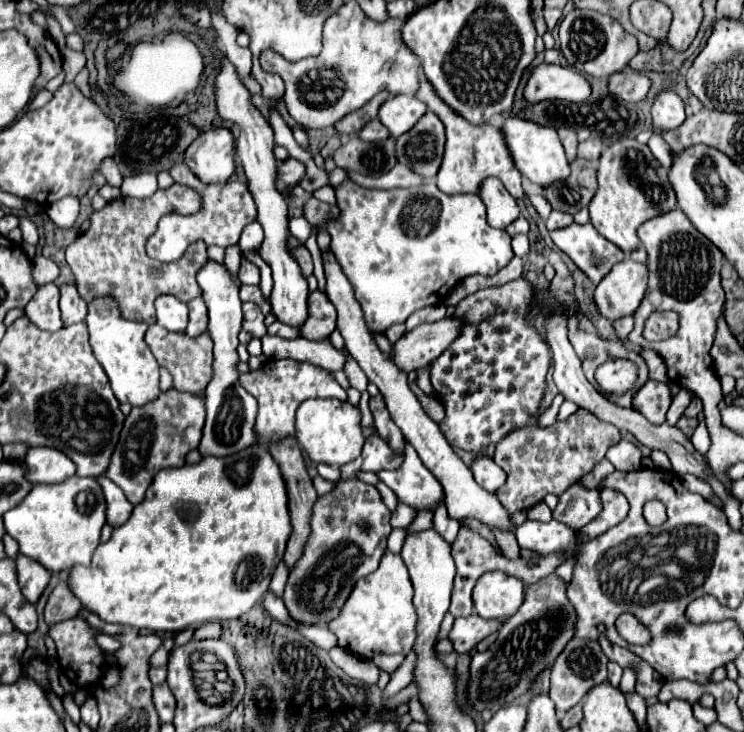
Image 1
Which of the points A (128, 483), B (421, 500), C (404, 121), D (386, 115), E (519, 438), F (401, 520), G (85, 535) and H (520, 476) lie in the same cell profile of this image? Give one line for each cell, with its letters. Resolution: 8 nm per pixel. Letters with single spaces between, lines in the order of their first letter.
A
B
C D
E H
F
G

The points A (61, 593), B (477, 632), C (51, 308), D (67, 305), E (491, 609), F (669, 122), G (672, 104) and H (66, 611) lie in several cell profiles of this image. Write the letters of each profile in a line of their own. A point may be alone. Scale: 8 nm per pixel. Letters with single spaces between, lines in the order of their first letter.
A H
B
C
D
E
F G

